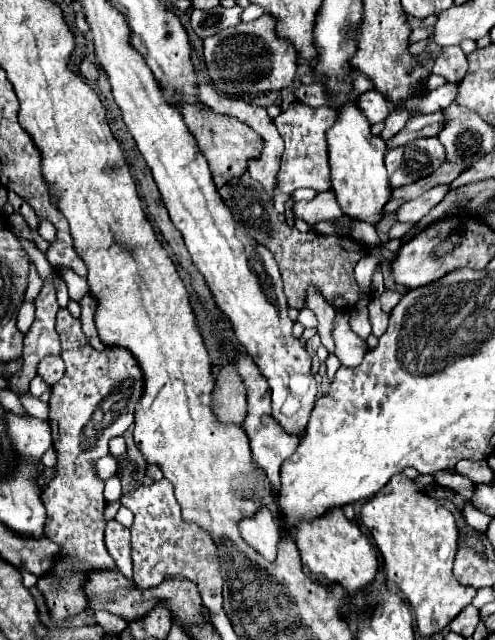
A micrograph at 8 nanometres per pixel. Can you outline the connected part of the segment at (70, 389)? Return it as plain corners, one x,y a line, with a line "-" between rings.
61,308
57,312
55,328
57,334
61,336
61,358
65,362
65,376
51,388
49,426
53,432
53,448
57,452
57,464
55,464
55,476
47,482
47,486
41,492
41,500
47,510
45,536
57,542
59,554
57,560
53,562
53,568
37,580
37,588
45,598
51,618
65,620
85,612
85,592
81,592
81,588
85,586
89,572
97,572
97,568
117,568
103,540
105,538
103,510
107,502
103,498
103,482
95,472
95,460
107,456
109,454
107,442
115,436
121,436
133,424
133,412
145,392
145,376
143,370
139,368
139,362
129,350
121,346
107,346
105,350
95,350
85,340
85,334
81,330
81,320
73,318
67,308

